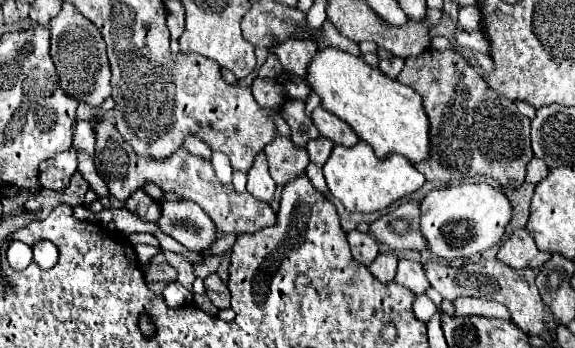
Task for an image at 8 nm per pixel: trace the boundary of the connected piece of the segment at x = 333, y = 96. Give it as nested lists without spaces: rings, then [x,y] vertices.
[[[325,48],[315,54],[307,70],[307,80],[311,90],[321,96],[321,106],[345,120],[357,132],[357,136],[375,150],[377,158],[385,160],[389,154],[401,154],[413,164],[429,160],[429,118],[425,114],[421,96],[417,96],[409,86],[403,86],[399,80],[389,80],[381,70],[371,68],[361,56],[351,56],[337,48]]]

